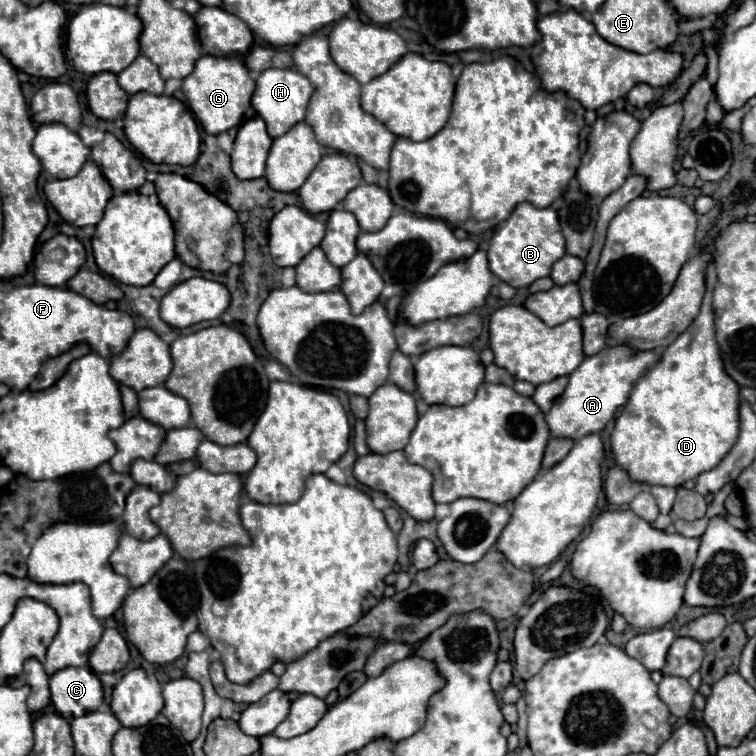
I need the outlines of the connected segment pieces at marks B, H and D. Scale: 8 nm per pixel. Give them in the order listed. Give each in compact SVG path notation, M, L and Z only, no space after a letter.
M521 202L495 230L487 254L491 272L513 288L523 288L539 278L549 276L551 266L565 256L565 240L559 228L557 212L553 208L535 208L529 202Z
M269 68L265 72L261 72L255 80L255 92L251 98L251 106L257 110L257 114L265 120L267 124L267 134L271 138L281 136L283 132L287 132L293 124L301 122L305 118L305 110L309 104L309 98L313 94L313 86L311 82L297 72L295 68Z
M709 262L705 268L707 290L699 316L673 344L665 348L659 362L653 364L633 386L625 410L615 422L615 430L611 434L611 452L615 454L617 466L623 468L635 482L679 488L683 482L693 480L701 472L715 468L739 436L739 386L723 370L723 362L719 360L719 348L715 348L715 324L711 310L715 282L715 264Z

